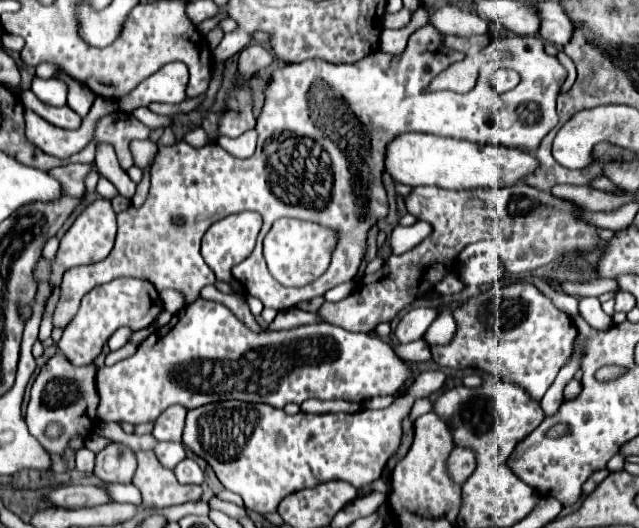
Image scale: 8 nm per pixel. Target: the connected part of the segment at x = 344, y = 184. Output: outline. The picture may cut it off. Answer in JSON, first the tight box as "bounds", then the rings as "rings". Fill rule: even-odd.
{"bounds":[53,26,563,328],"rings":[[[423,26],[423,28],[415,30],[415,32],[409,36],[407,48],[405,48],[405,52],[399,54],[399,56],[377,52],[377,54],[369,54],[367,58],[363,58],[363,60],[357,62],[357,64],[329,64],[329,62],[325,62],[325,60],[305,60],[305,62],[299,62],[299,64],[287,64],[287,66],[283,66],[283,68],[277,68],[277,70],[275,70],[275,76],[273,76],[273,80],[269,82],[267,92],[265,92],[267,96],[265,96],[263,112],[261,112],[261,116],[257,118],[259,142],[257,142],[255,154],[253,154],[251,158],[241,160],[241,158],[235,158],[235,156],[231,156],[229,152],[225,152],[219,144],[205,144],[205,148],[203,148],[203,146],[201,146],[201,148],[193,148],[193,146],[187,144],[187,142],[179,142],[179,144],[173,144],[173,146],[163,146],[163,148],[161,148],[161,156],[157,158],[155,166],[151,168],[151,188],[149,188],[149,196],[147,196],[145,204],[143,204],[139,210],[135,210],[135,208],[131,206],[129,210],[117,214],[117,226],[119,226],[119,228],[117,228],[115,248],[111,250],[111,254],[109,254],[105,260],[97,262],[97,264],[89,264],[89,266],[85,266],[85,268],[71,268],[71,270],[67,270],[67,272],[63,274],[61,298],[59,298],[59,304],[57,304],[55,314],[53,314],[53,324],[65,328],[65,326],[71,322],[71,318],[75,316],[75,312],[77,312],[77,308],[79,308],[79,302],[81,302],[81,298],[83,298],[87,292],[91,292],[95,286],[105,284],[105,282],[109,282],[109,280],[113,280],[113,278],[119,278],[119,276],[145,278],[145,280],[153,282],[153,286],[155,286],[157,290],[161,290],[161,288],[177,288],[177,290],[181,290],[181,292],[187,296],[187,302],[195,300],[197,294],[199,294],[199,290],[201,290],[203,286],[212,285],[216,281],[214,272],[205,264],[203,256],[199,254],[199,246],[201,246],[203,234],[207,232],[207,228],[209,228],[213,222],[217,222],[217,220],[221,220],[221,218],[225,218],[225,216],[229,216],[229,214],[243,212],[243,210],[255,210],[255,212],[259,212],[259,214],[263,216],[263,228],[261,228],[259,240],[263,240],[263,236],[269,232],[271,224],[273,224],[277,218],[283,218],[283,216],[291,216],[291,218],[307,220],[307,222],[315,222],[315,224],[321,224],[321,226],[325,226],[325,228],[329,228],[329,230],[333,230],[333,232],[337,234],[337,244],[335,244],[335,248],[333,248],[329,268],[325,270],[323,276],[319,276],[315,282],[311,282],[311,284],[303,286],[303,288],[287,288],[287,286],[281,286],[281,284],[269,274],[269,268],[267,268],[267,264],[265,264],[265,260],[263,260],[263,254],[261,254],[261,242],[259,242],[259,248],[255,248],[255,252],[253,252],[245,262],[241,262],[241,264],[235,266],[235,270],[233,270],[235,280],[241,282],[243,290],[245,290],[249,296],[259,298],[265,308],[287,310],[287,308],[297,306],[299,302],[311,300],[311,298],[317,298],[317,296],[323,296],[327,290],[331,290],[331,288],[337,286],[337,284],[343,284],[343,282],[353,280],[353,278],[357,276],[359,266],[361,266],[361,262],[363,262],[363,256],[365,256],[365,252],[367,252],[367,234],[369,234],[369,230],[371,230],[379,220],[385,220],[387,214],[389,214],[387,190],[385,190],[385,186],[383,186],[383,172],[385,172],[385,152],[387,152],[387,144],[389,144],[393,138],[397,138],[399,134],[405,134],[405,132],[429,132],[429,134],[453,136],[453,138],[461,138],[461,140],[469,140],[469,142],[477,142],[477,144],[501,144],[501,146],[513,146],[513,148],[525,146],[527,150],[533,150],[533,152],[535,152],[535,150],[539,148],[541,140],[557,126],[555,102],[557,102],[557,96],[559,96],[559,90],[561,90],[561,84],[563,84],[563,66],[559,64],[559,60],[557,60],[555,56],[547,56],[547,54],[543,52],[543,42],[541,42],[541,38],[533,38],[533,36],[513,36],[513,58],[505,58],[505,60],[499,60],[499,62],[495,62],[495,64],[483,64],[481,70],[479,70],[477,86],[475,86],[471,92],[467,92],[467,94],[453,94],[453,92],[423,94],[425,84],[429,84],[441,70],[449,68],[449,66],[455,64],[455,62],[461,62],[463,58],[465,58],[465,54],[453,52],[453,50],[451,50],[451,54],[449,54],[449,50],[445,50],[445,48],[441,46],[441,34],[439,34],[435,28]],[[505,62],[513,62],[513,70],[519,72],[521,82],[519,82],[519,86],[517,86],[515,90],[511,90],[511,92],[499,96],[499,94],[495,94],[495,90],[491,88],[489,78],[491,78],[491,74],[497,70],[497,66],[505,66]],[[341,102],[347,104],[347,110],[341,110]],[[175,216],[185,218],[185,224],[183,224],[183,226],[175,226],[175,224],[171,222]]]}

